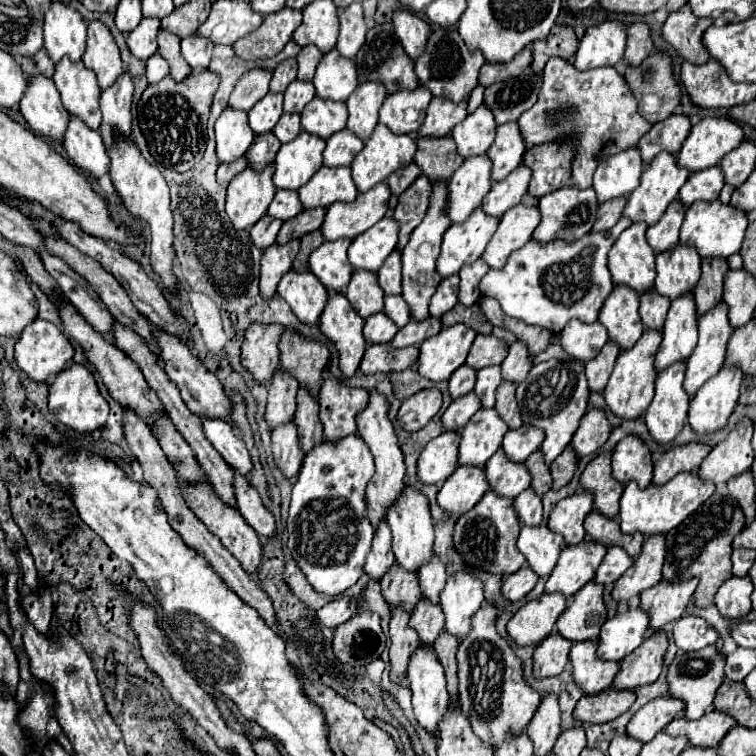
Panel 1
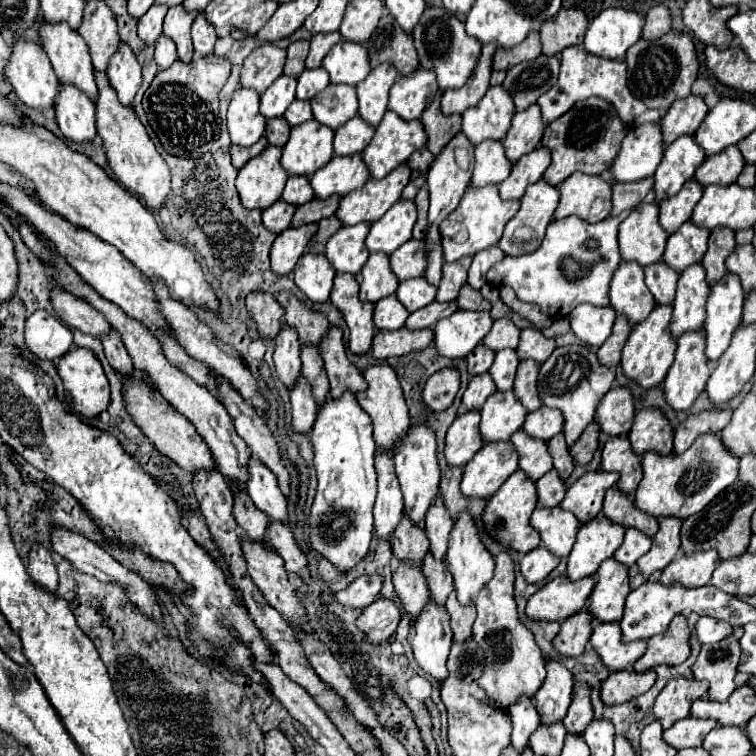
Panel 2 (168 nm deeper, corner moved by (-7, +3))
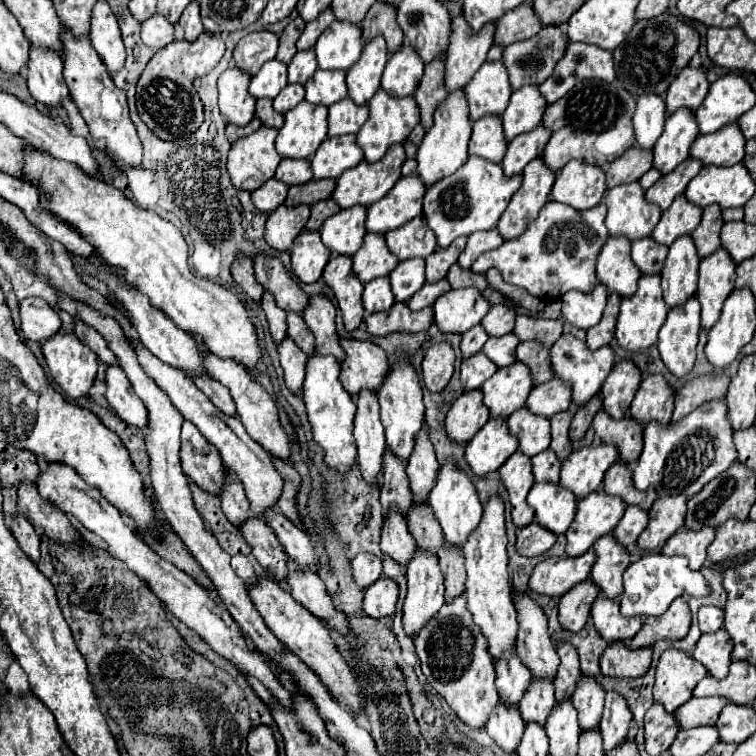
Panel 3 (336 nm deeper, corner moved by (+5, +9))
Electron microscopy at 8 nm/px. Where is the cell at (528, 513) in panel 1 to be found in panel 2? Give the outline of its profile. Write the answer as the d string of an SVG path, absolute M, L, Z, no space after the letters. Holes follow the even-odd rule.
M550 469L542 479L536 481L536 491L538 491L538 505L546 509L558 507L566 493L564 481L558 477L556 469Z

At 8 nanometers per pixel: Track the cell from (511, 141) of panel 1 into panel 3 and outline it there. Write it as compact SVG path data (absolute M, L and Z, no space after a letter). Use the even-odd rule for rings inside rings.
M524 85L516 89L502 117L506 139L512 141L516 135L538 127L542 123L546 105L548 103L544 101L544 97L540 97L538 85Z

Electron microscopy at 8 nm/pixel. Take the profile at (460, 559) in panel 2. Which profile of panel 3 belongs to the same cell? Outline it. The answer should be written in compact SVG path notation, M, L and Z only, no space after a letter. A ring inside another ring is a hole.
M446 461L444 465L440 465L432 493L428 495L428 503L432 505L432 509L436 513L436 519L442 527L446 541L456 547L462 547L466 543L468 535L476 529L476 525L482 519L482 503L478 499L476 487L474 487L472 479L454 465L454 461Z

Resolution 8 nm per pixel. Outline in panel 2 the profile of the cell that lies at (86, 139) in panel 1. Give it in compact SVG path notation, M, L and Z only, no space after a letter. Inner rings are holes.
M62 85L56 97L56 121L64 137L74 143L88 143L96 137L96 105L72 85Z

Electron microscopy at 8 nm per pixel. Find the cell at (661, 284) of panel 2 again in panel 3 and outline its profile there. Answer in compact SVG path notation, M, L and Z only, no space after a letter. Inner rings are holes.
M652 237L632 243L632 261L642 273L660 273L666 255L668 247L656 243Z

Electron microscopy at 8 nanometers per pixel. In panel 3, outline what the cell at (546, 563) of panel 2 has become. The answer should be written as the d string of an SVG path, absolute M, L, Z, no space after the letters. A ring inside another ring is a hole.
M532 521L530 525L526 525L518 531L516 549L520 555L536 557L536 555L542 555L544 551L548 551L554 543L556 543L556 535L548 533L548 529L544 529L536 521Z

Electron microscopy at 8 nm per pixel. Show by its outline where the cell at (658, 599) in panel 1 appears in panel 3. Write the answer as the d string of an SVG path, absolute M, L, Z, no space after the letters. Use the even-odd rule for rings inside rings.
M680 527L664 545L664 553L666 555L684 555L690 561L690 569L698 571L704 561L706 561L706 549L714 539L714 531L712 527L704 527L700 531L690 531Z

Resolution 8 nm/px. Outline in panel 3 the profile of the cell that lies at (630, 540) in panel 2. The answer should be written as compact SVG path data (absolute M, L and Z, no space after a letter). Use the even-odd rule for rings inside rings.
M628 505L624 517L612 531L614 537L626 547L638 539L642 529L648 525L648 511L646 509L636 509L636 505Z

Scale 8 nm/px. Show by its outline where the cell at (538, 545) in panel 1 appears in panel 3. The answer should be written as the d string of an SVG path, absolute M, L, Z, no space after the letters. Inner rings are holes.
M534 483L528 503L536 511L536 521L552 533L564 533L576 515L576 495L560 483Z

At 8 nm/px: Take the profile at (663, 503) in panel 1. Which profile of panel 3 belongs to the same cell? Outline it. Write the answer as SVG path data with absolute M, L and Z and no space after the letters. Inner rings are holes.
M724 399L708 401L676 423L660 425L660 421L650 421L644 427L642 455L632 465L634 487L646 491L654 485L658 495L696 495L710 479L718 477L736 461L738 453L732 443L732 433L732 425L728 425L728 405L724 405Z

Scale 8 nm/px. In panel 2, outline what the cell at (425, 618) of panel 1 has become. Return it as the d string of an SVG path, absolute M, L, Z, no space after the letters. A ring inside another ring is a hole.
M430 553L426 555L424 559L424 565L422 565L422 571L424 571L424 577L426 577L426 583L428 583L428 589L430 589L430 599L434 603L440 603L444 605L448 595L452 593L452 575L448 571L448 565L446 563L438 563Z

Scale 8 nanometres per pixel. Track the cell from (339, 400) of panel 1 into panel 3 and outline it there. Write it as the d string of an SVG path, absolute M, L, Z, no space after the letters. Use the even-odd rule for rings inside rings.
M310 295L302 317L316 337L316 351L330 353L338 361L342 361L344 351L342 351L338 335L336 335L336 323L334 323L336 309L334 309L332 301L326 295Z

